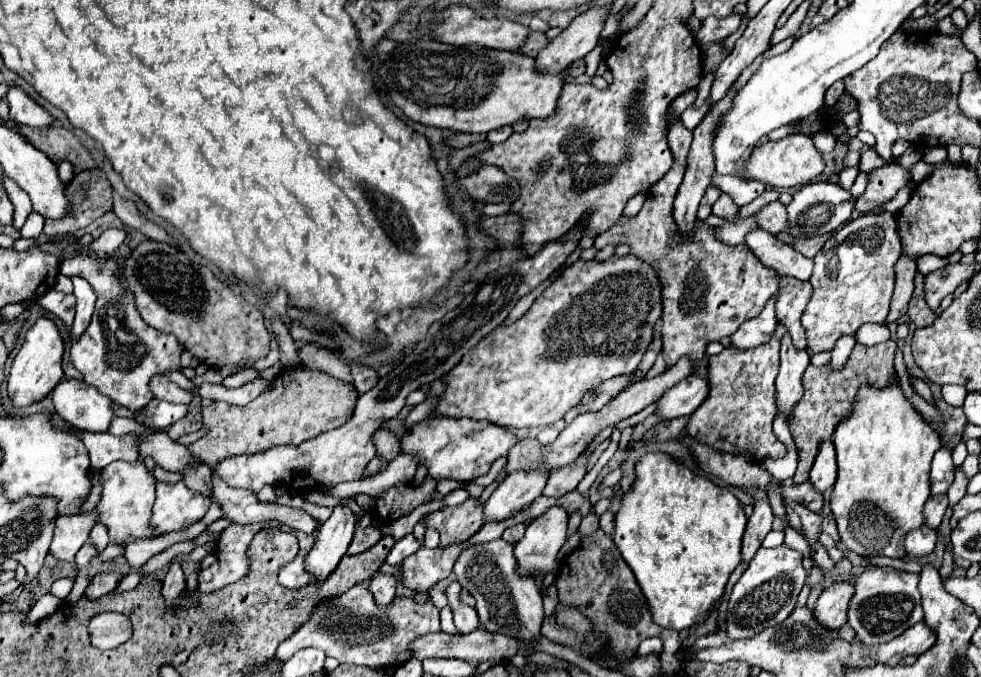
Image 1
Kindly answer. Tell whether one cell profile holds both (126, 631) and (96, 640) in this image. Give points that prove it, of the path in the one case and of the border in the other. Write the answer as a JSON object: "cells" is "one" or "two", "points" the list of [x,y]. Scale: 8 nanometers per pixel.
{"cells":"one","points":[[111,640]]}

